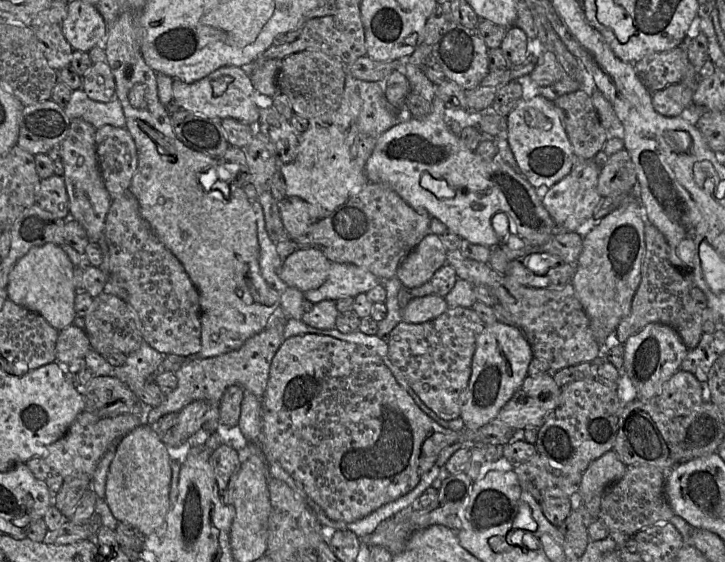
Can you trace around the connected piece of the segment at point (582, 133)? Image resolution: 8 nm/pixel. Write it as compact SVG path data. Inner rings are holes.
M587 88L558 97L554 104L563 111L564 126L577 159L594 159L607 141L607 134Z

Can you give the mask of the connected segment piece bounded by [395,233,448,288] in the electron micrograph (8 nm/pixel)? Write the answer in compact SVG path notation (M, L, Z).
M428 233L402 260L395 276L408 288L421 286L447 263L447 253L441 237Z

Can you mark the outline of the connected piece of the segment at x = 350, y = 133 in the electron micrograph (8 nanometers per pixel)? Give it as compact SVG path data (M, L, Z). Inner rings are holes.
M346 72L345 86L339 107L328 120L312 120L310 127L300 134L296 158L279 165L286 184L286 196L296 196L316 208L316 219L322 219L344 204L369 181L365 166L380 136L398 124L397 110L391 110L384 97L385 81L368 82L354 78Z

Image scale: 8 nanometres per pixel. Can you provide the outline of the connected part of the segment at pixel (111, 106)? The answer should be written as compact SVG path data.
M81 88L72 91L64 112L70 120L83 119L96 129L104 125L126 127L124 112L118 98L106 103L97 102L90 99Z

